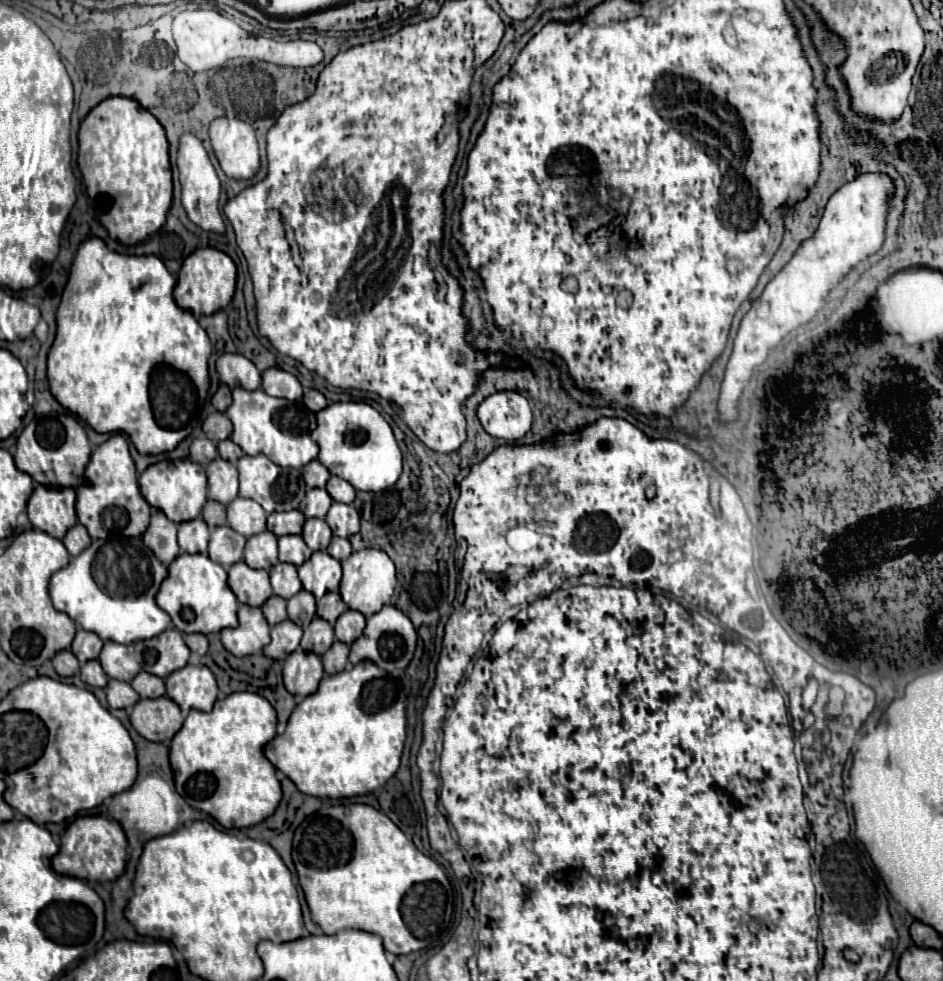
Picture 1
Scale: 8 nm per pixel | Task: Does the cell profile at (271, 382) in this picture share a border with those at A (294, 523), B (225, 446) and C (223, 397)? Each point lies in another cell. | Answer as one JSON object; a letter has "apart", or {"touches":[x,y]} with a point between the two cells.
{"A":"apart","B":"apart","C":"apart"}

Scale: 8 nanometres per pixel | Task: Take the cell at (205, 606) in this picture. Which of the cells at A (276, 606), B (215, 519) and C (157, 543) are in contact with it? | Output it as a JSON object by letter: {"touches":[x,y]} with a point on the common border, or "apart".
{"A":"apart","B":"apart","C":{"touches":[173,560]}}

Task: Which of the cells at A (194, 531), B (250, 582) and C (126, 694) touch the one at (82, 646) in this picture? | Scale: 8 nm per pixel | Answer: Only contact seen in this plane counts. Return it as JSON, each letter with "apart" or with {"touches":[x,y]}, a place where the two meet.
{"A":"apart","B":"apart","C":"apart"}

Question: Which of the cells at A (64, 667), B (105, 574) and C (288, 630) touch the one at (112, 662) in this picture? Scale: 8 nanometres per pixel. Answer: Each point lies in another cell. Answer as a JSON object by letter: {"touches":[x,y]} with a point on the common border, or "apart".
{"A":"apart","B":{"touches":[118,642]},"C":"apart"}

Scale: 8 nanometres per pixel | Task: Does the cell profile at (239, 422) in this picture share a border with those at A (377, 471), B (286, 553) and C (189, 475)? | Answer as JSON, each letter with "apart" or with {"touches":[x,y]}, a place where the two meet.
{"A":{"touches":[313,438]},"B":"apart","C":"apart"}

